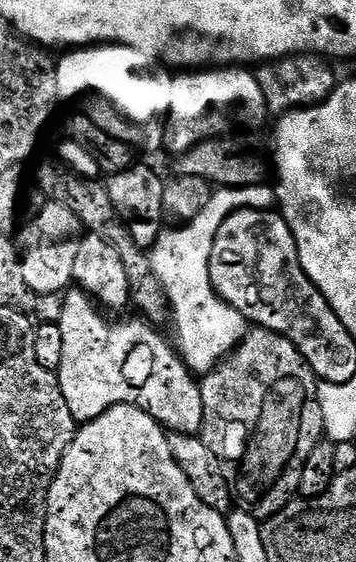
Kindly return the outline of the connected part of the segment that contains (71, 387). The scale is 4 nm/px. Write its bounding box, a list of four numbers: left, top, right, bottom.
[58,289,203,435]

